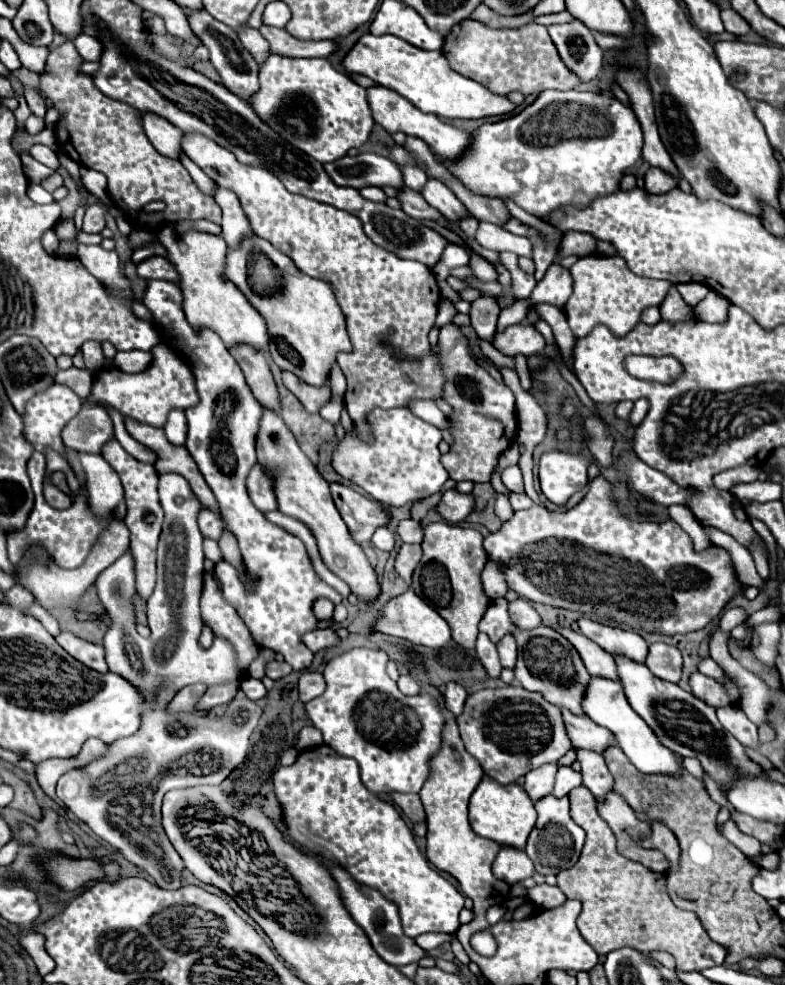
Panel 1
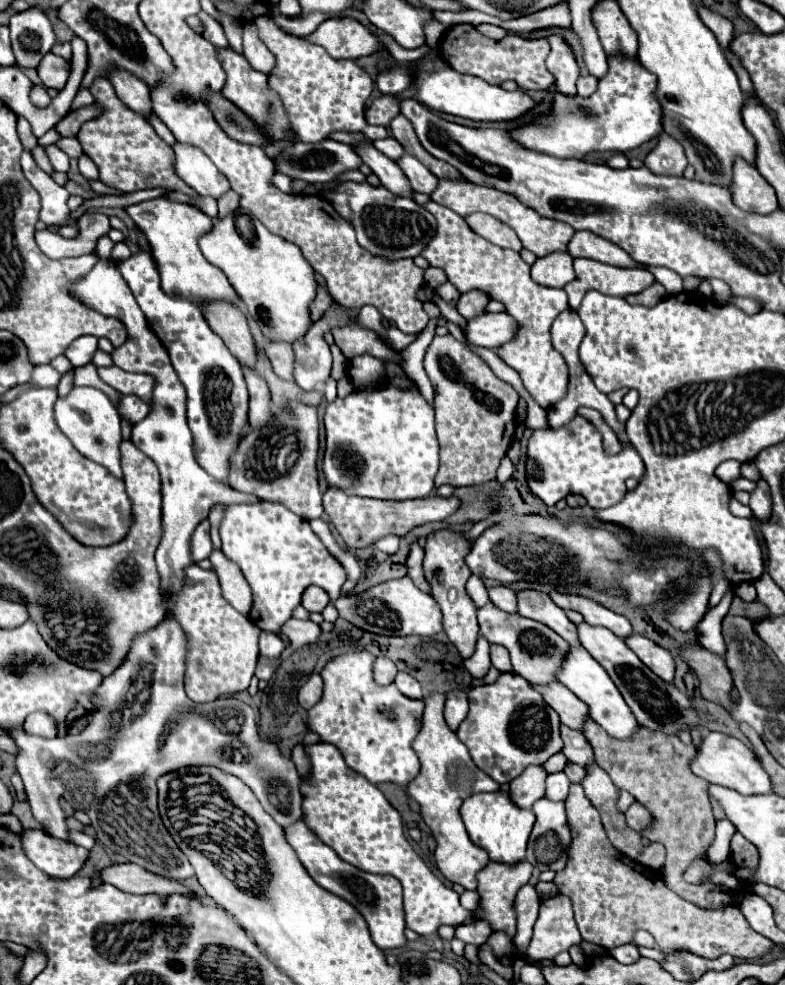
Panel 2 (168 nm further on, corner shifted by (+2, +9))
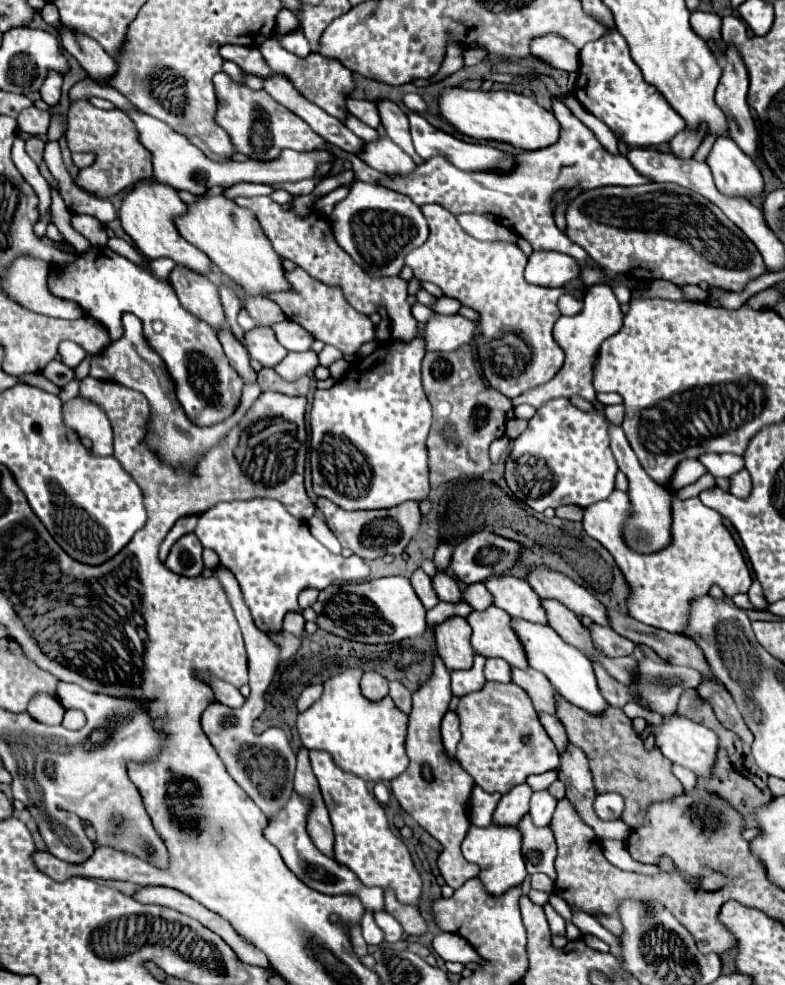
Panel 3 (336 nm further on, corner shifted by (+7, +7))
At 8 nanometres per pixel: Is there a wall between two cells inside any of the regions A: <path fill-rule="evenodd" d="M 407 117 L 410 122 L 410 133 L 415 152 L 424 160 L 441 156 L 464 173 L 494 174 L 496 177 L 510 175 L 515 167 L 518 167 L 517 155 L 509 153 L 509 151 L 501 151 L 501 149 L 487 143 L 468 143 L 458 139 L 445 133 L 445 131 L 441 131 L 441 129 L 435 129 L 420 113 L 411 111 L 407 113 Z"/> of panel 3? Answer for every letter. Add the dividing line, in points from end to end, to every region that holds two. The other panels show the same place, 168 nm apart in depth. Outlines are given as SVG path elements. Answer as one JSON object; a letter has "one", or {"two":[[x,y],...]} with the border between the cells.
{"A":"one"}

